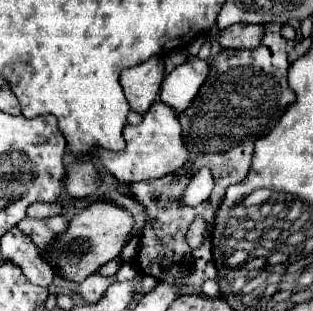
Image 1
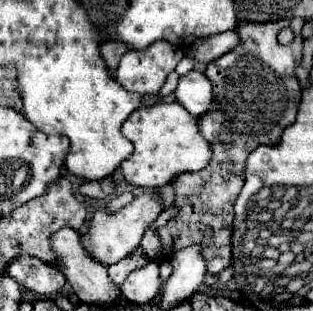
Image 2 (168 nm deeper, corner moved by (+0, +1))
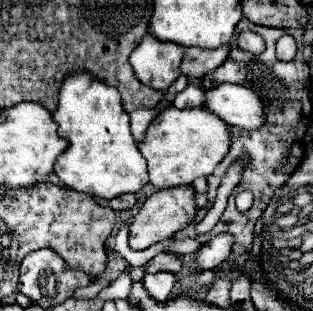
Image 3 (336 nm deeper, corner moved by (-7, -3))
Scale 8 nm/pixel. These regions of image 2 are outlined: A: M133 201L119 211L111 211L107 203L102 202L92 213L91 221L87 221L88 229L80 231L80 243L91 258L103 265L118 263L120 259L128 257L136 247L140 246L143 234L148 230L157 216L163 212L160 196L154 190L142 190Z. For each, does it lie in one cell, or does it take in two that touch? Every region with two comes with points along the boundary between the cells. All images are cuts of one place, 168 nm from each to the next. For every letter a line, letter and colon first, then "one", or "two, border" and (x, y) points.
A: one

